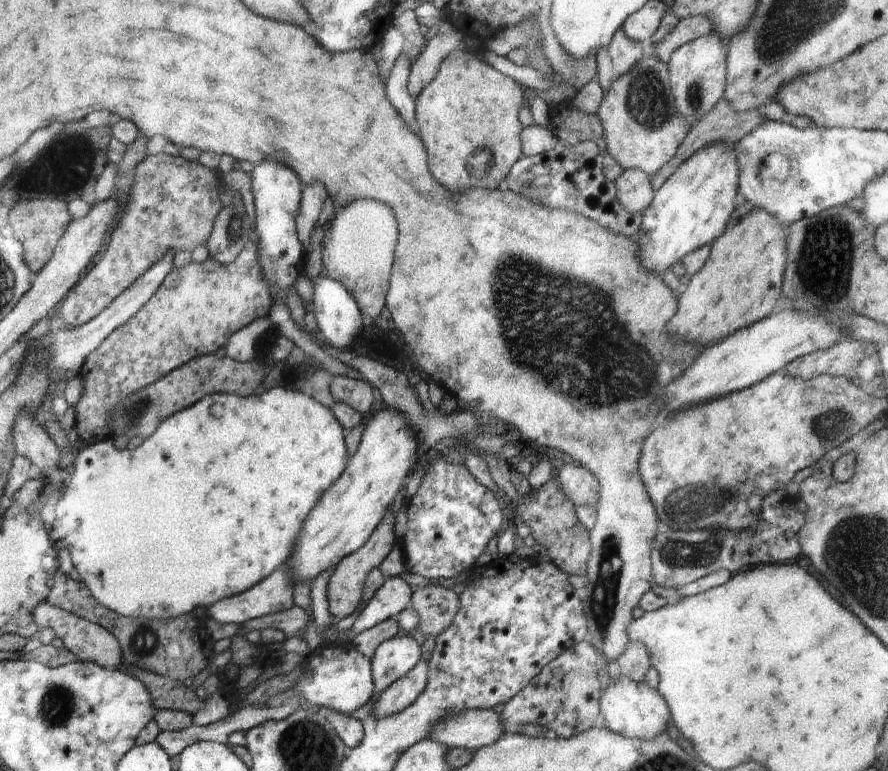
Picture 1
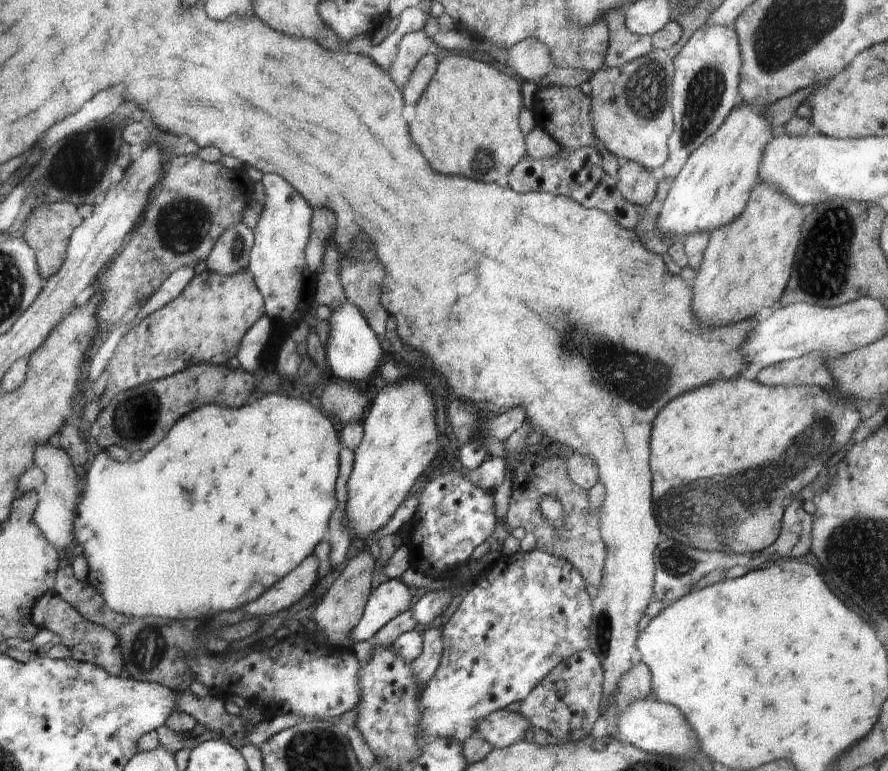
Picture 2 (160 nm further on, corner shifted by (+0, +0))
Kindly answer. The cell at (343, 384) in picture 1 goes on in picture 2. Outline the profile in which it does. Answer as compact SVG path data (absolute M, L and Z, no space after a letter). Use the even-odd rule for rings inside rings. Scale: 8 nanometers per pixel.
M328 384L319 392L324 413L334 415L338 423L351 421L360 423L368 404L364 392L358 392L350 386Z

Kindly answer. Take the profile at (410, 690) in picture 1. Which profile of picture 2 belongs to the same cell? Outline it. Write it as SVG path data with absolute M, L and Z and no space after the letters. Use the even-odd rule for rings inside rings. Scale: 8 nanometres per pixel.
M442 626L432 627L423 632L422 652L411 662L413 673L420 685L426 684L437 671L443 653Z

